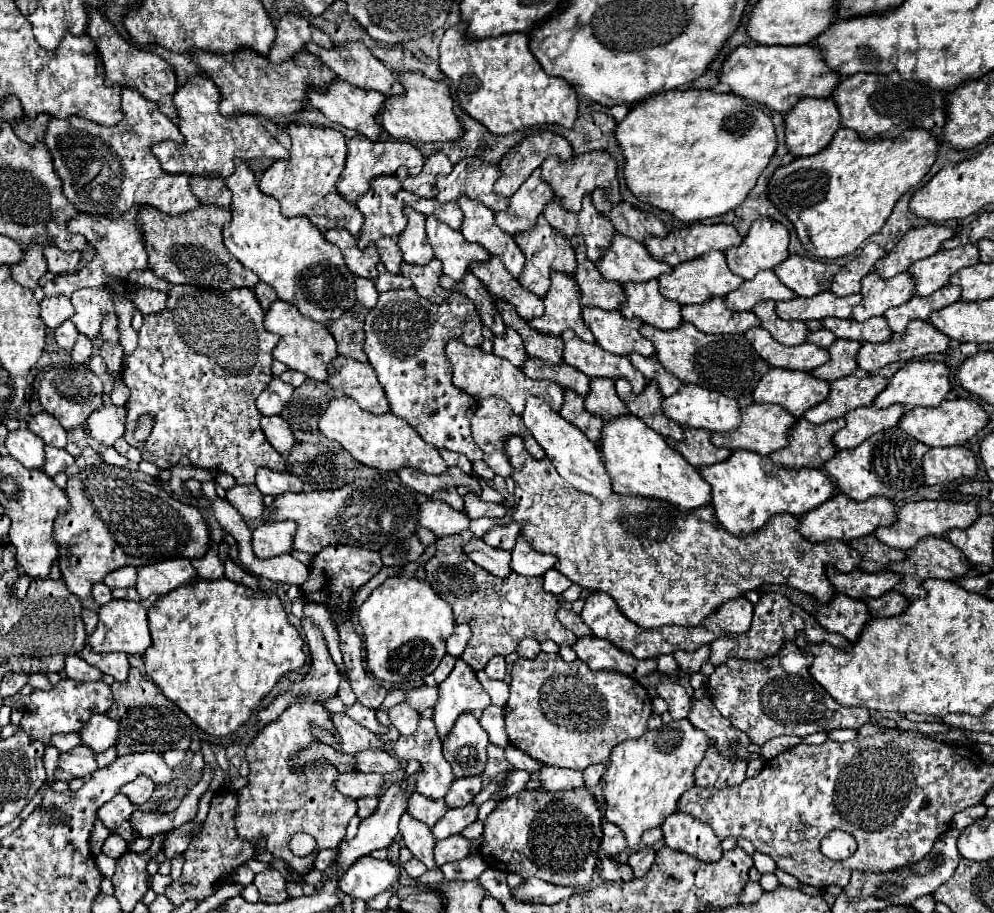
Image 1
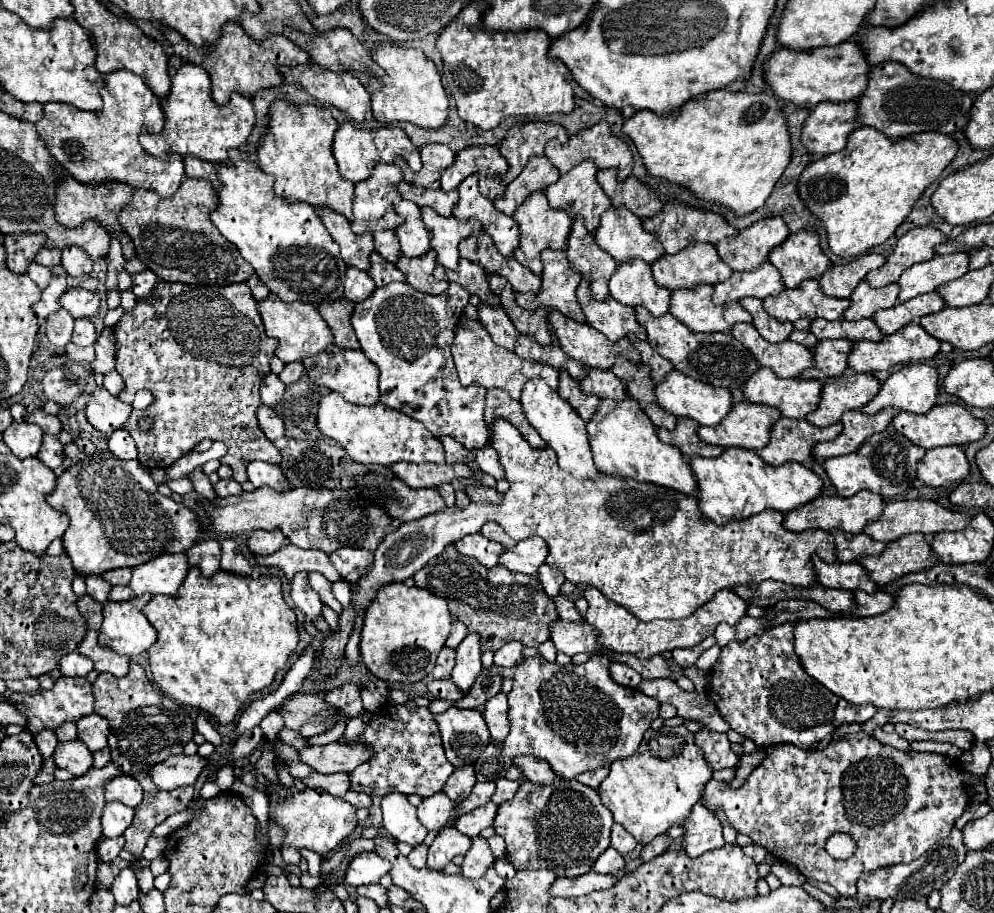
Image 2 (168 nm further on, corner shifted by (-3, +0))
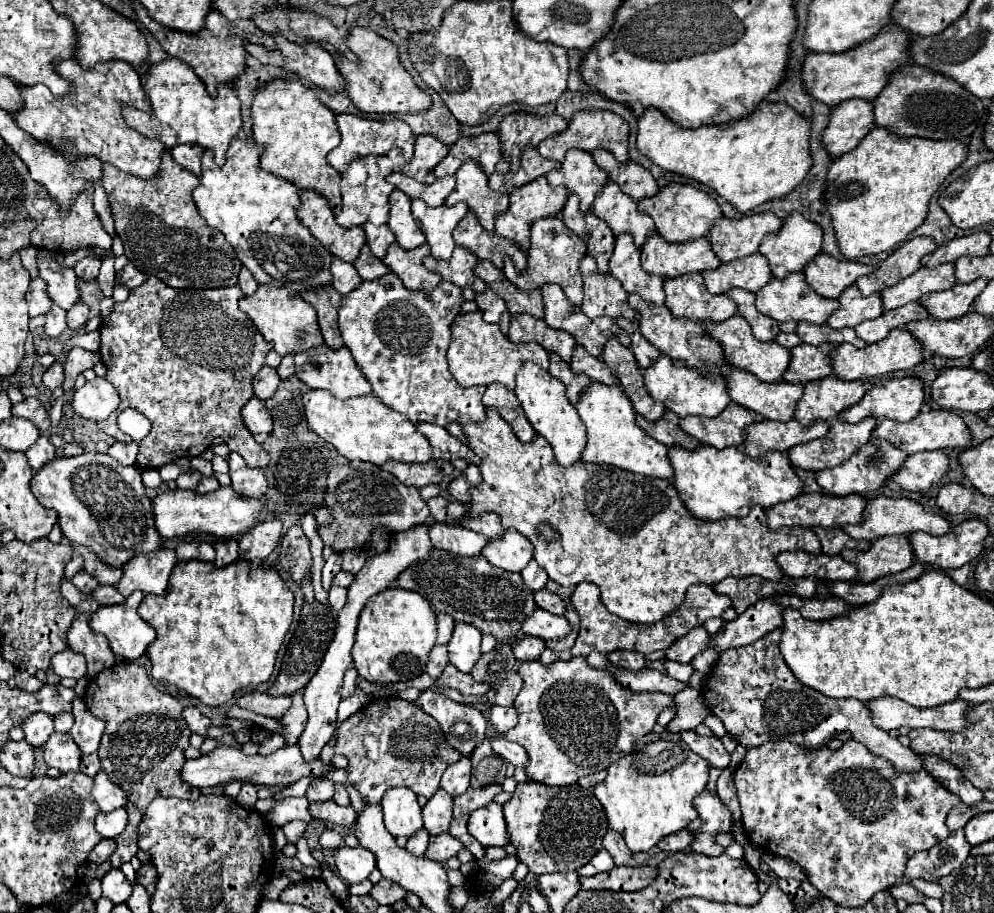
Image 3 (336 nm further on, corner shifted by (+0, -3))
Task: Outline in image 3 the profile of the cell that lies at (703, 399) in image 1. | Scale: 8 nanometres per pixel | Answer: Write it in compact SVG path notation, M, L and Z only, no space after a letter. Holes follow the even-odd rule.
M663 353L653 365L645 369L645 387L655 401L665 403L665 407L679 417L689 417L689 415L717 417L731 403L727 389L725 389L725 379L721 375L703 377L695 369L677 365L673 359L669 359Z

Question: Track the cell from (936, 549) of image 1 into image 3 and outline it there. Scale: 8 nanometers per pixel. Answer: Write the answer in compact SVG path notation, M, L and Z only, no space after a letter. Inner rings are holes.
M889 535L879 537L871 543L869 551L845 549L841 555L857 567L857 577L863 583L871 583L885 575L901 573L903 569L915 563L913 549L909 545L909 537L905 535Z

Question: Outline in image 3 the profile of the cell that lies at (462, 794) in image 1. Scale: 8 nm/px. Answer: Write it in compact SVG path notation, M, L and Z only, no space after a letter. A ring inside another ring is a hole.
M461 757L457 763L445 769L441 777L441 789L445 789L451 797L457 797L469 789L469 779L471 779L469 757Z

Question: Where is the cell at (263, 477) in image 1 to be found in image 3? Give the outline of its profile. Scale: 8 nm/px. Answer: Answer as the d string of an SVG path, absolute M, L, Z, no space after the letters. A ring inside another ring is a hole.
M229 453L229 477L231 487L241 497L263 497L267 491L267 479L261 469L251 469L245 465L243 457L239 453Z

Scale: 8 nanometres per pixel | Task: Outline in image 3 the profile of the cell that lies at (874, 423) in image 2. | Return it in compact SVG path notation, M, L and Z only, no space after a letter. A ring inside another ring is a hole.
M867 417L853 425L837 419L823 439L815 439L791 447L787 451L787 457L793 467L801 467L801 469L819 471L819 469L837 467L869 441L875 425L877 423L873 417Z

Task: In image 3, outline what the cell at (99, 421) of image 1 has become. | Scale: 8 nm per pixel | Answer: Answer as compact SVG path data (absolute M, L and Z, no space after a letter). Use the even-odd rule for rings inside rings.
M95 377L73 393L71 405L77 415L103 421L117 409L119 401L121 399L117 395L117 389L105 377Z

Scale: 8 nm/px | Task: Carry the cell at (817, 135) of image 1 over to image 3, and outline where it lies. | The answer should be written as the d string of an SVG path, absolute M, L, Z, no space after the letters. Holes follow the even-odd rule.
M843 101L831 113L831 121L823 133L823 145L833 157L841 157L853 151L873 127L873 101Z

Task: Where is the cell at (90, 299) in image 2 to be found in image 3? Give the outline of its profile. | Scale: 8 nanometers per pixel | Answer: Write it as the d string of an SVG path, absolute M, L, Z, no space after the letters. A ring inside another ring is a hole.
M51 255L43 259L39 257L37 267L39 267L39 277L47 283L47 293L55 305L69 309L79 301L77 277L73 269L59 265Z

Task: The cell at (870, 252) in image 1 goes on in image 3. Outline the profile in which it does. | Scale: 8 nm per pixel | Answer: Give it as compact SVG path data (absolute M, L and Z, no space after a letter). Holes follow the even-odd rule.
M821 253L813 257L807 267L805 267L805 281L807 285L821 297L837 299L843 289L853 285L857 277L869 275L873 267L857 263L857 261L847 261L847 259L835 259L827 253Z

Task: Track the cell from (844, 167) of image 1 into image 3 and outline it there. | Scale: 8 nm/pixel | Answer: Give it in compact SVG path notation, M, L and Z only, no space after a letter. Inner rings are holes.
M875 127L867 137L863 137L863 141L855 151L835 159L827 173L825 205L833 217L833 227L837 233L837 243L841 253L847 259L857 259L863 255L893 251L925 221L933 193L965 161L965 157L967 157L967 147L959 141L899 137L887 129Z

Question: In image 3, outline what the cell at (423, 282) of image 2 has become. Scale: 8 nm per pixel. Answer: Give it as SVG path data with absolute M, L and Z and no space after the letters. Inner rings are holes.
M393 243L383 261L385 265L401 277L403 285L407 289L421 289L421 291L431 291L439 285L441 277L437 273L431 273L425 269L423 265L423 257L427 257L431 251L429 251L429 245L423 243L421 247L413 249L413 251L405 251L403 247L399 247L397 243Z

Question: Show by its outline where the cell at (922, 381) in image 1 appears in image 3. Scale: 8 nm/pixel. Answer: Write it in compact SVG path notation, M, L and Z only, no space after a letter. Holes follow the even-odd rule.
M917 377L875 381L863 399L839 417L847 423L859 423L865 417L911 421L923 405L923 381Z

